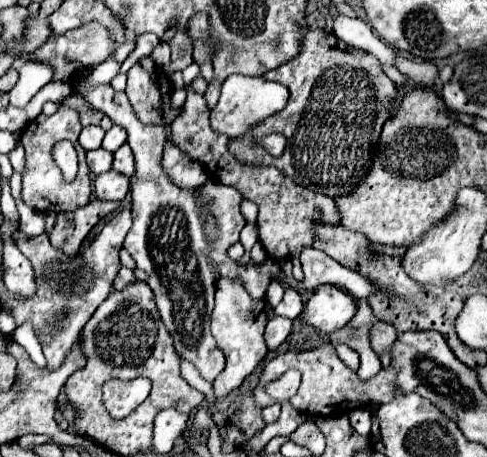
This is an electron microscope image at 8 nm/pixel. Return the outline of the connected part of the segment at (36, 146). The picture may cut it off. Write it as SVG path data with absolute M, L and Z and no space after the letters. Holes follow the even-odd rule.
M60 106L52 116L40 114L22 132L20 140L22 140L24 150L26 150L26 170L24 170L24 176L22 176L22 200L28 206L32 206L34 210L48 212L52 206L64 204L64 212L72 212L72 210L88 204L92 188L90 188L90 170L86 166L86 152L80 150L80 144L78 144L80 130L82 130L82 126L80 126L78 112L68 108L68 106ZM62 138L68 138L78 152L78 176L76 176L74 182L64 180L60 168L56 166L56 162L52 158L52 148Z

